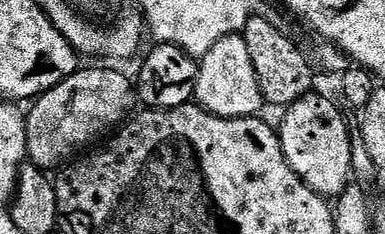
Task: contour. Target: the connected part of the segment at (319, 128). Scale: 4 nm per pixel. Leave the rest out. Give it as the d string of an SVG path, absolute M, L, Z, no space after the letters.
M312 91L306 97L297 99L293 104L286 106L285 112L278 122L277 132L283 154L293 172L320 197L335 199L347 188L353 177L351 168L351 138L353 133L352 130L347 130L347 121L343 118L344 110L338 105L339 110L329 98L318 97L317 93Z

